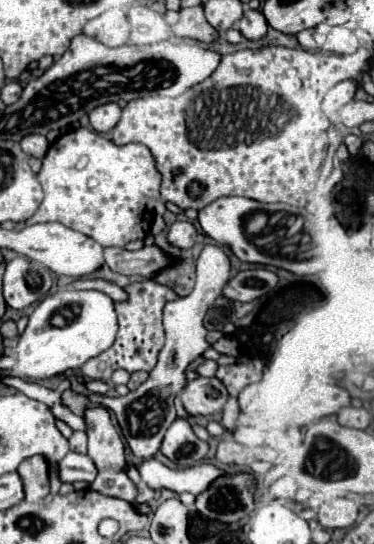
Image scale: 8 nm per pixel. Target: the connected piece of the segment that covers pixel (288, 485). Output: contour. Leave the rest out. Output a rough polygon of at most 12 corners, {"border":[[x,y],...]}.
{"border":[[284,476],[270,486],[276,498],[292,498],[298,484]]}

